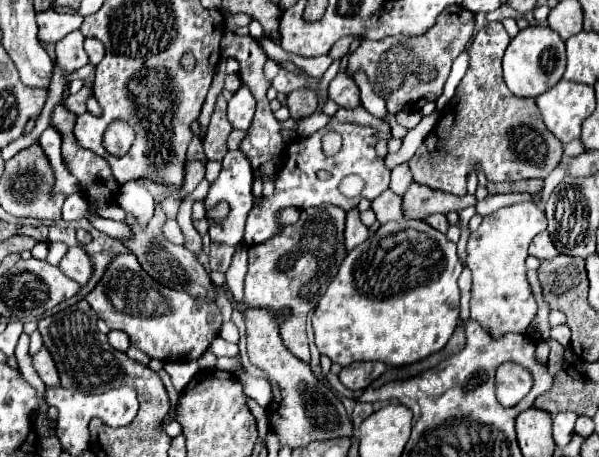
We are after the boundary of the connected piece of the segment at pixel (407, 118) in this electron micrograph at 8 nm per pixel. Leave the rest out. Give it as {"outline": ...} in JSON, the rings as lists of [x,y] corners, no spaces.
{"outline":[[[400,111],[395,115],[397,123],[408,130],[413,129],[421,121],[422,117],[419,111]]]}

